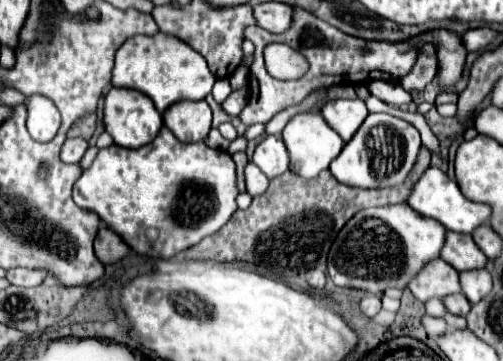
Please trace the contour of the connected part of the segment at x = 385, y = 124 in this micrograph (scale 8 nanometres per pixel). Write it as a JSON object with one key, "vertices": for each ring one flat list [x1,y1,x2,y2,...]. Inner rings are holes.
{"vertices":[[387,112,369,114,361,124,361,128,355,132,355,136,345,144,341,154,331,162,329,170,337,178,337,182,345,186,367,188,367,190,393,188,409,176,417,160,419,148,421,148,421,138,413,124,397,116,391,116],[373,132,377,132,377,136,373,136]]}

